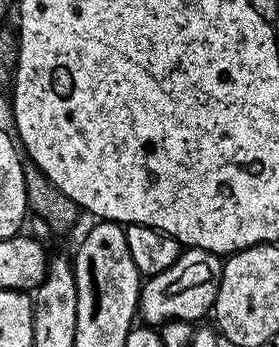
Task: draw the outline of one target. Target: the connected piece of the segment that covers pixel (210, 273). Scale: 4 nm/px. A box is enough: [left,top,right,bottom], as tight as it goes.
[139,248,224,327]

